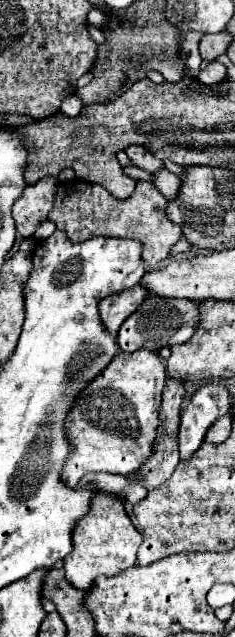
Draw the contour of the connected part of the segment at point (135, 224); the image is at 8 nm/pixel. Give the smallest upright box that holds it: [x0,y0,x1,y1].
[48,182,182,266]

